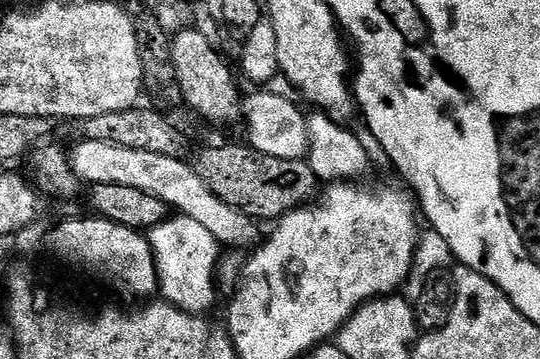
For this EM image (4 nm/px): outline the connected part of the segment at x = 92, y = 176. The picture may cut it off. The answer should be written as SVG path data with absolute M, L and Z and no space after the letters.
M83 140L76 146L78 148L72 149L71 152L73 173L86 185L135 186L146 194L162 199L170 209L176 210L180 215L195 218L195 222L207 226L207 230L211 230L211 234L217 239L218 245L240 246L249 250L258 243L258 225L253 217L243 214L235 206L227 206L227 202L216 196L207 186L207 182L199 178L192 163L142 150L127 150L127 146L111 146L111 142Z

